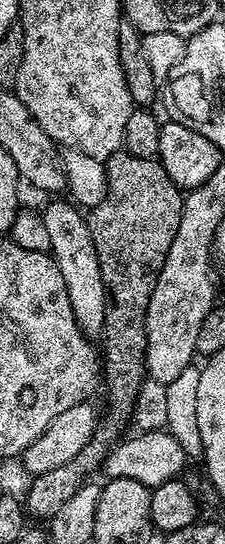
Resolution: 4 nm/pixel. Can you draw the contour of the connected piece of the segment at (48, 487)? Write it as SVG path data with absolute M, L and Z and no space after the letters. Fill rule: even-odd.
M124 150L117 152L114 156L110 156L108 160L104 161L105 165L105 196L99 202L99 206L88 209L87 219L89 221L89 229L91 230L91 238L95 242L95 254L99 254L99 270L103 270L103 282L105 283L105 293L109 296L109 305L105 311L105 330L103 333L103 341L105 340L105 352L103 348L103 384L104 387L109 387L109 413L103 416L103 426L99 426L94 432L91 442L87 442L87 446L83 446L83 450L79 450L79 454L71 462L66 462L63 466L58 466L56 470L51 470L42 476L32 477L31 483L33 485L29 488L29 497L24 497L23 503L27 509L28 515L45 516L44 518L52 518L59 510L63 510L63 506L67 502L71 502L76 492L81 489L84 484L90 479L89 476L93 471L98 471L99 466L104 465L107 454L117 447L119 441L122 439L125 427L129 424L129 419L138 411L137 400L143 394L141 383L146 383L147 373L145 370L145 351L147 350L147 334L145 333L145 319L147 318L147 306L151 302L151 294L155 290L155 282L159 278L159 270L163 270L163 262L167 258L167 250L171 250L171 242L175 242L175 230L179 230L179 222L181 215L185 209L185 196L182 189L177 187L175 182L171 182L171 178L167 174L167 170L163 170L160 160L154 158L148 160L147 158L135 158L129 152Z

